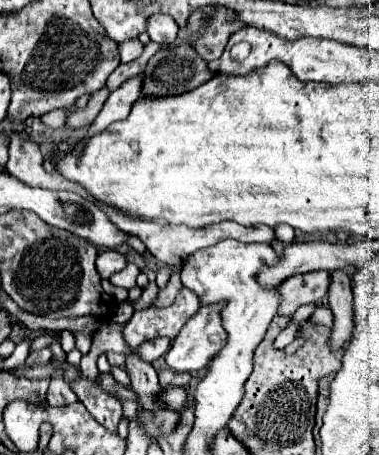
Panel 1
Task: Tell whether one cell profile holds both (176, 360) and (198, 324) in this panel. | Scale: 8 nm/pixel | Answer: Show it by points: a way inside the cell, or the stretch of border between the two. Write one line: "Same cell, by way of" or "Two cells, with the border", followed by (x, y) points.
Same cell, by way of (188, 344)

